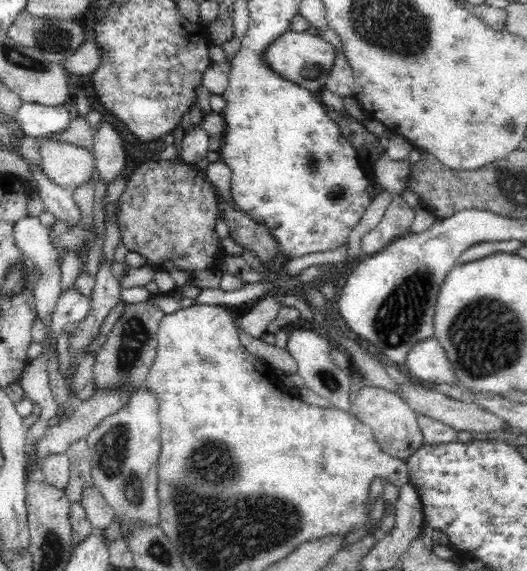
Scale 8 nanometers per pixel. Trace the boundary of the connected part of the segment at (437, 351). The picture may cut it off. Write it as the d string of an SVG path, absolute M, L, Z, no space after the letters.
M434 336L415 344L407 354L404 365L409 373L426 381L428 386L440 383L459 385L445 350Z

